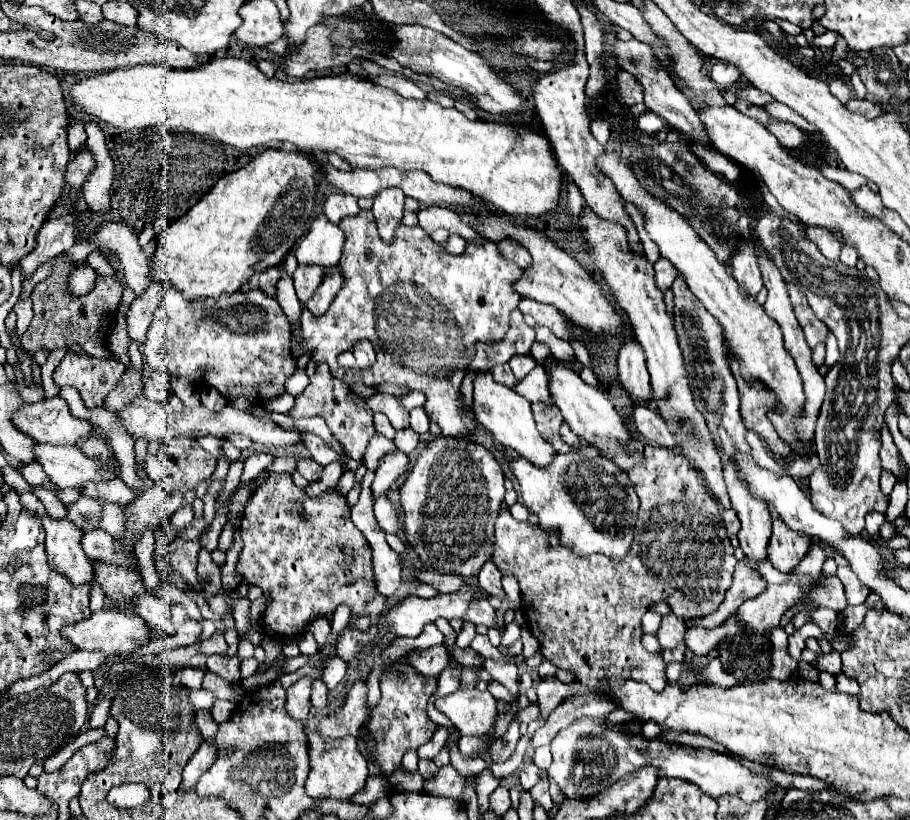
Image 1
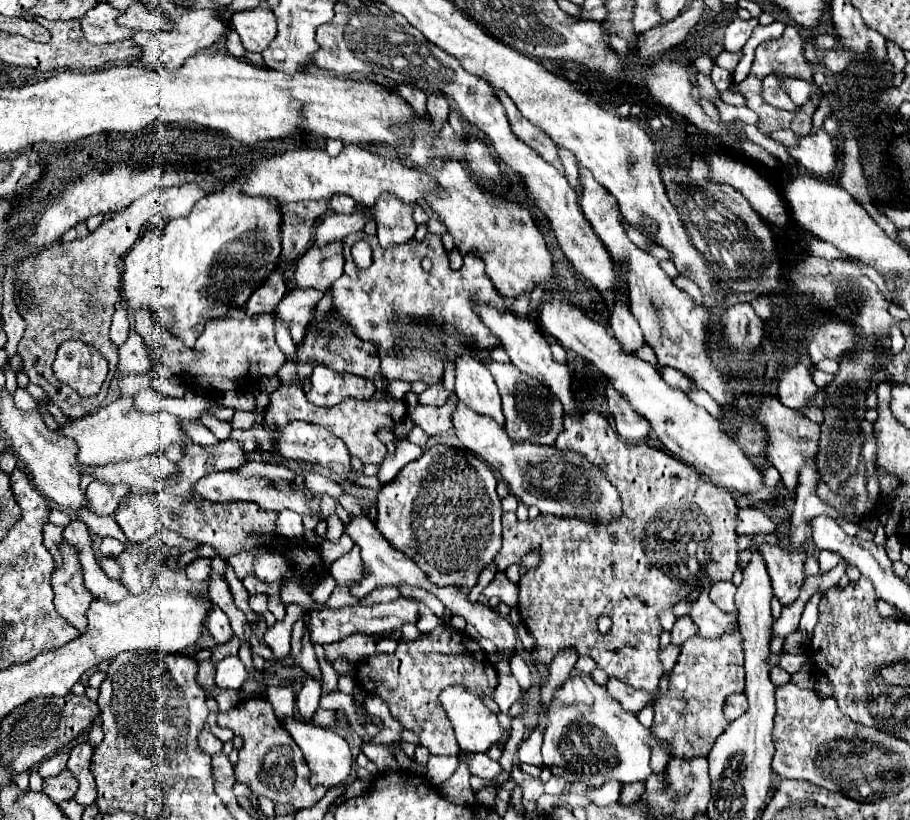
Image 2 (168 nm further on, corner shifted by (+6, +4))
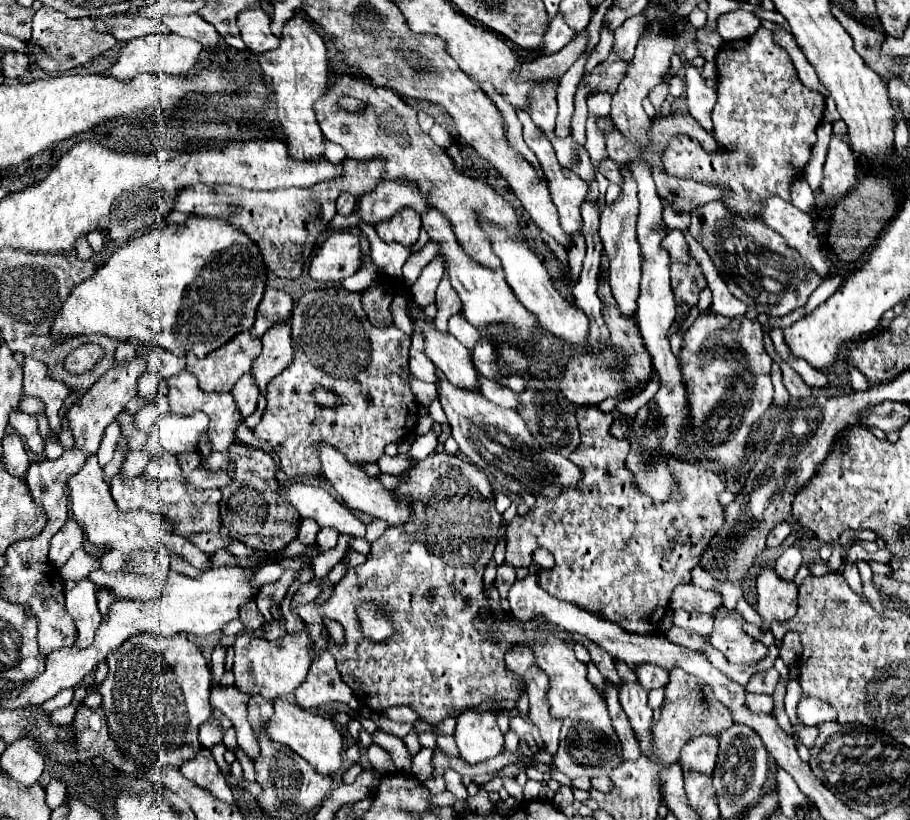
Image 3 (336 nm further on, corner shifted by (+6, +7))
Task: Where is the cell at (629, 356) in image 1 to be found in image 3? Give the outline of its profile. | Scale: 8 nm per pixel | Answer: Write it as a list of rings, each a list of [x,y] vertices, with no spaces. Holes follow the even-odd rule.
[[[624,173],[624,185],[622,185],[620,197],[612,205],[606,205],[606,209],[600,215],[600,239],[604,243],[608,257],[610,257],[608,283],[612,287],[612,295],[618,305],[618,311],[624,317],[634,317],[636,301],[640,295],[640,289],[638,289],[640,245],[636,241],[636,185],[632,185],[632,181],[628,181],[628,173]]]

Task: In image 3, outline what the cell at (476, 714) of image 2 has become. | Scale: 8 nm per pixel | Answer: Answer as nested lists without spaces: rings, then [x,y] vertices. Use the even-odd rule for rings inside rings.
[[[464,709],[456,723],[456,743],[460,757],[474,765],[498,755],[504,749],[504,733],[498,727],[498,717],[504,711]]]

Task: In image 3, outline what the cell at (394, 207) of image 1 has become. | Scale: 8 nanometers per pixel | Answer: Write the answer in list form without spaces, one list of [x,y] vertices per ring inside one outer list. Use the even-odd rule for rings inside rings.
[[[402,207],[398,213],[394,213],[388,221],[380,221],[376,227],[378,237],[384,243],[402,243],[402,245],[412,245],[418,241],[418,231],[420,231],[420,215],[410,209]]]

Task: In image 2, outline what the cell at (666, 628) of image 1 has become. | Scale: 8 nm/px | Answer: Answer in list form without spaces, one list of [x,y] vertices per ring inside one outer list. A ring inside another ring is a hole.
[[[680,616],[672,628],[672,644],[682,644],[690,636],[698,634],[698,628],[690,616]]]

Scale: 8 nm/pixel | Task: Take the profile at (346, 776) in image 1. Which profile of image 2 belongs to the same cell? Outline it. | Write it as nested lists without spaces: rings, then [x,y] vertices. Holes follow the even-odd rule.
[[[292,716],[292,718],[282,718],[282,728],[294,738],[294,742],[300,746],[308,766],[310,766],[310,784],[312,786],[326,786],[326,788],[334,788],[342,782],[346,782],[352,774],[352,754],[350,754],[350,748],[348,748],[348,742],[336,734],[334,730],[330,728],[320,728],[312,722],[304,722],[302,718],[298,716]]]

